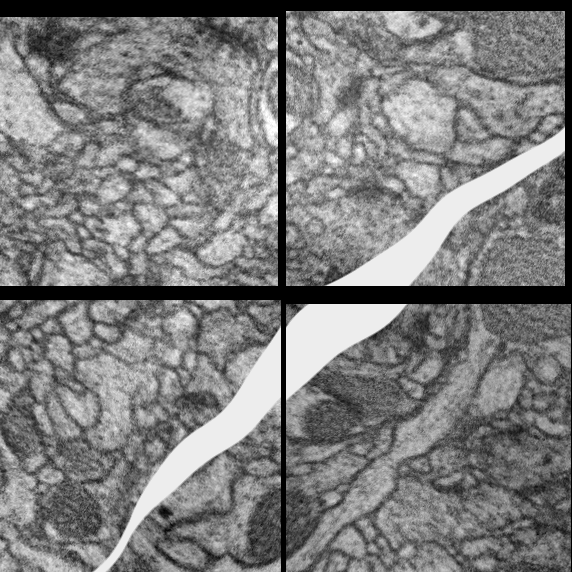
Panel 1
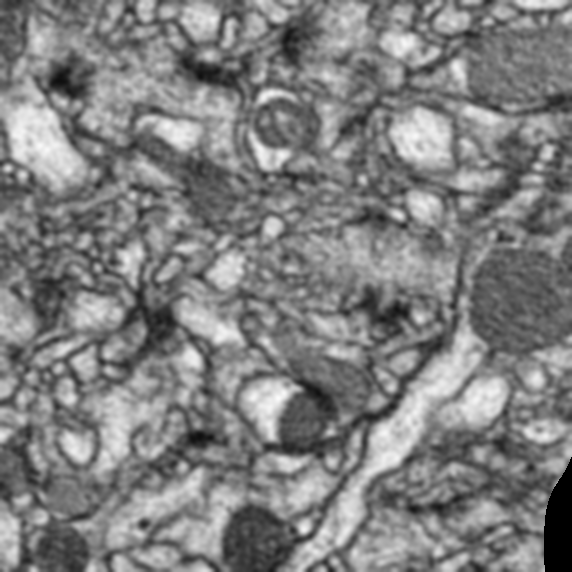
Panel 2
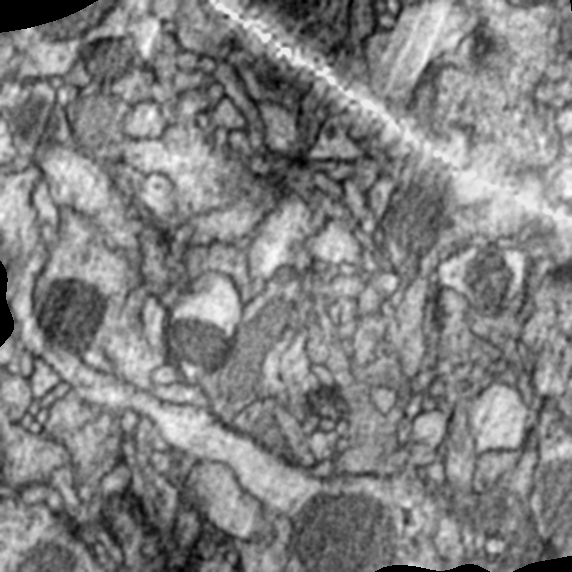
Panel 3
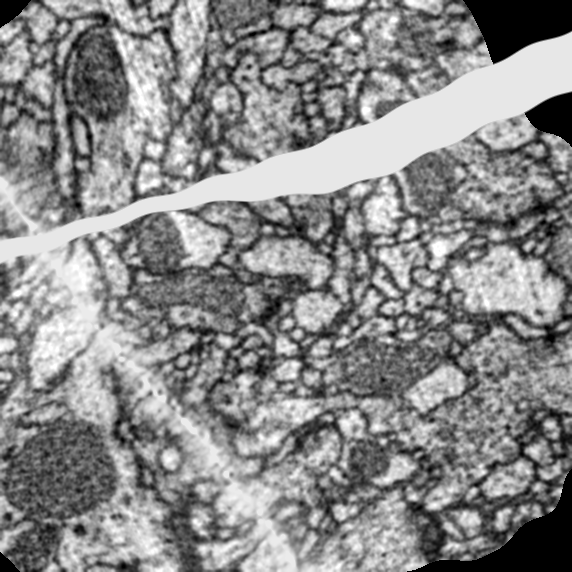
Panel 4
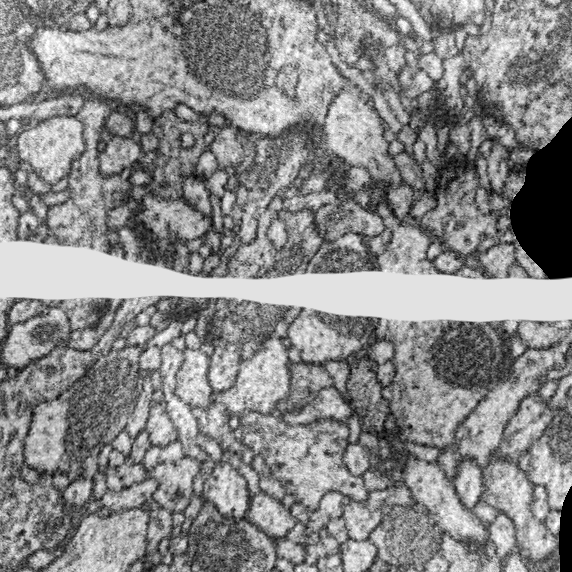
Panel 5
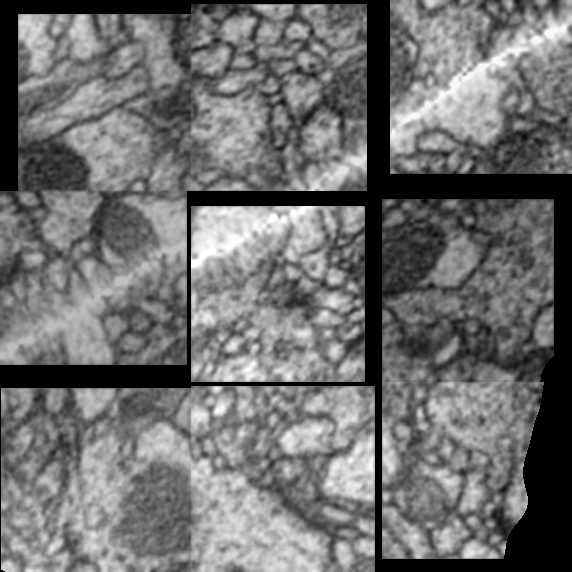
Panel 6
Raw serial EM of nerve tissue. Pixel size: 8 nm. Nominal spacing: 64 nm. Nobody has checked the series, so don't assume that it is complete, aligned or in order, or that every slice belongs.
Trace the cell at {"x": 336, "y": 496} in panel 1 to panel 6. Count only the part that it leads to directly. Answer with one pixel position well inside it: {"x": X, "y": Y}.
{"x": 28, "y": 200}

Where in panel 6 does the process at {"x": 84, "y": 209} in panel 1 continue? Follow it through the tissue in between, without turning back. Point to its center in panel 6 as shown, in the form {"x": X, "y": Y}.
{"x": 438, "y": 141}

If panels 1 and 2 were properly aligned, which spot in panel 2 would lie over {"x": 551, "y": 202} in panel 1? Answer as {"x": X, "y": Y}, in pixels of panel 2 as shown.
{"x": 543, "y": 215}

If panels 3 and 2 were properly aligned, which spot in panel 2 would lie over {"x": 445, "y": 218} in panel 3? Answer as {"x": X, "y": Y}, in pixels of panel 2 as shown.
{"x": 216, "y": 159}

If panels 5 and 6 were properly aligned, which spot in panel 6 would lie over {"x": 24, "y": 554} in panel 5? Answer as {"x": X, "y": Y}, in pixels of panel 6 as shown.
{"x": 558, "y": 144}

